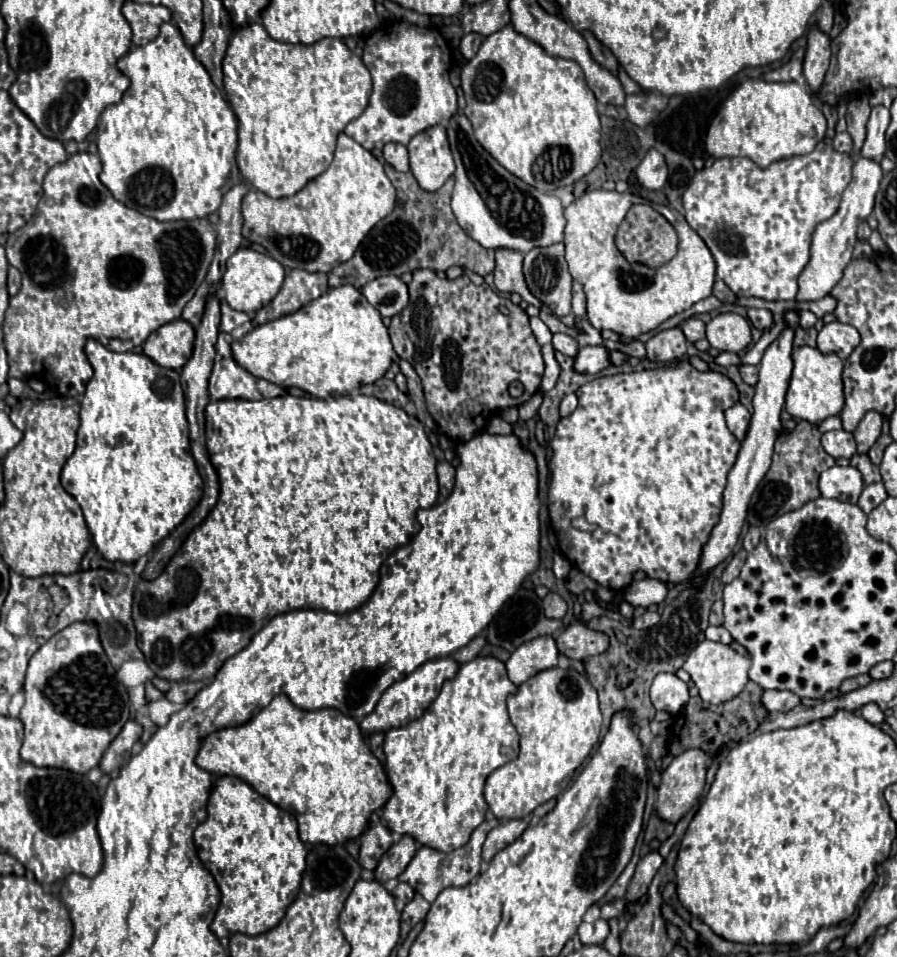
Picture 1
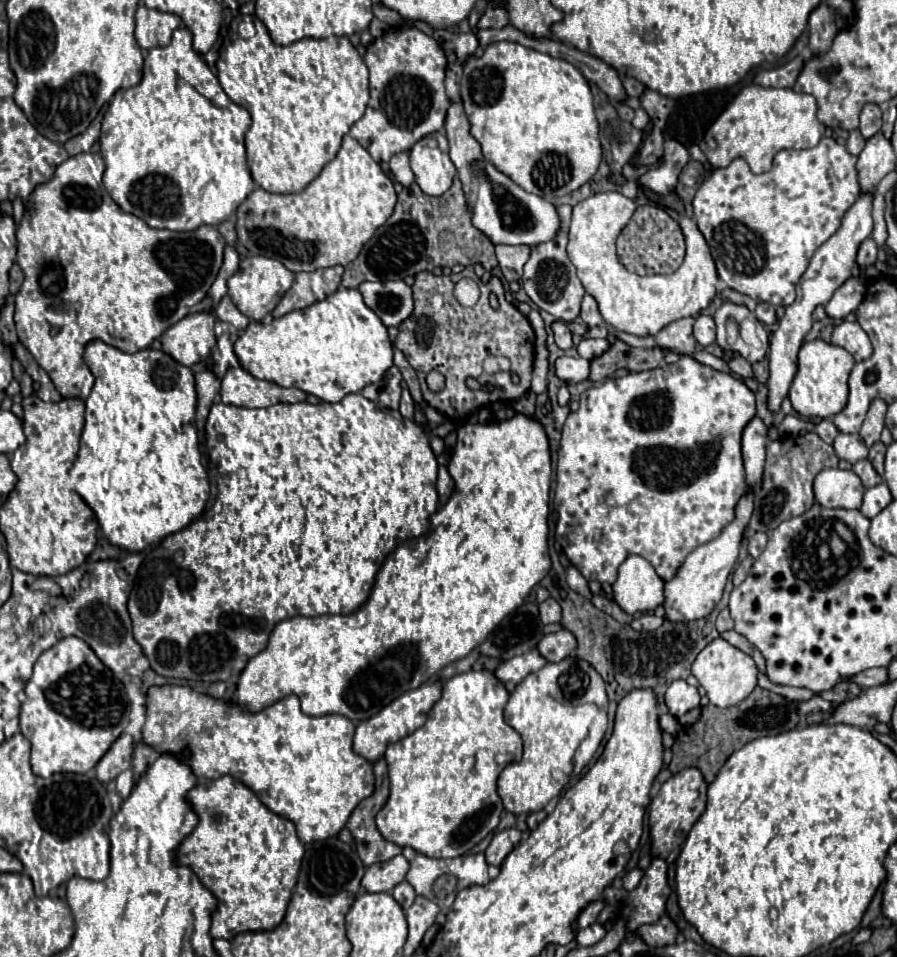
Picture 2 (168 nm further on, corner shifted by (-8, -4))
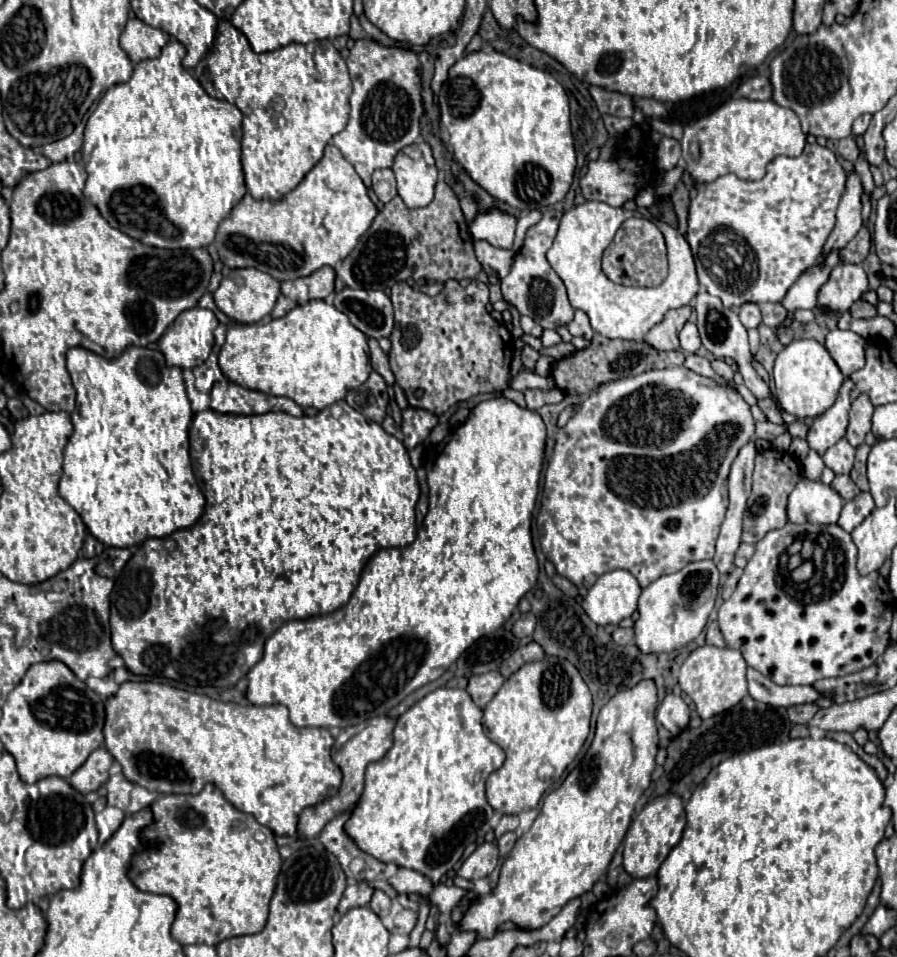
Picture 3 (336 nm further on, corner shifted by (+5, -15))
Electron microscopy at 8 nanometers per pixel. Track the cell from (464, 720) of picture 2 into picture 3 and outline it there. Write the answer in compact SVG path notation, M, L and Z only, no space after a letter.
M437 688L397 718L393 746L381 760L367 766L365 790L345 822L347 836L363 852L381 862L417 870L437 884L441 876L455 868L467 844L483 840L491 828L485 822L493 816L493 808L485 798L485 780L505 762L505 752L485 736L481 716L483 712L465 690Z

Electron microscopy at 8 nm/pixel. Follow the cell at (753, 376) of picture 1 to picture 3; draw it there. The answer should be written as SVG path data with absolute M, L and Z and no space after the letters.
M713 360L711 362L711 368L715 370L715 374L719 374L721 378L725 378L727 382L733 380L733 368L725 360Z

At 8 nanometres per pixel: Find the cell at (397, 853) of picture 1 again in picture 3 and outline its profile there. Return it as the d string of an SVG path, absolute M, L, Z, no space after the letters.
M357 882L357 884L351 884L347 886L347 890L343 892L343 898L337 906L337 912L339 914L345 914L347 910L355 908L355 906L367 906L369 900L373 896L373 888L367 886L367 882Z

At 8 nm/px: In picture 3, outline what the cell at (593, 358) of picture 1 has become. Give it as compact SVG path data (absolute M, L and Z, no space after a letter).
M519 372L519 374L515 374L513 378L509 378L509 388L519 390L519 392L523 392L523 390L527 390L527 388L547 390L547 388L553 388L553 386L555 386L555 382L553 382L551 376L541 378L541 376L535 374L535 372Z

